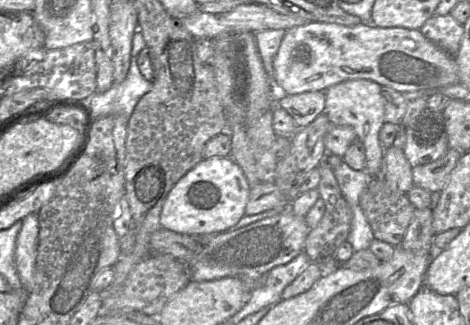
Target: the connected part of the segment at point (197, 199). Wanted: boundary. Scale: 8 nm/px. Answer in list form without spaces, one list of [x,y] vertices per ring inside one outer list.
[[[202,159],[169,192],[160,214],[161,227],[190,236],[228,231],[245,215],[249,193],[250,185],[233,159]]]

